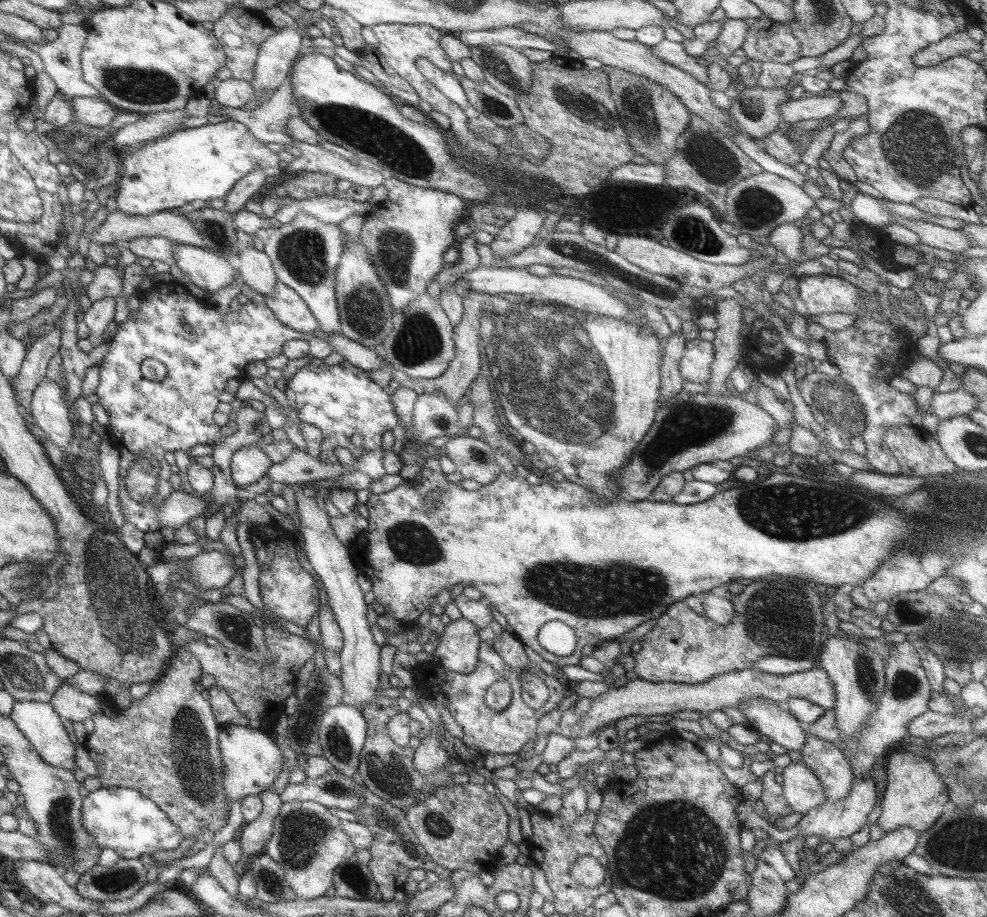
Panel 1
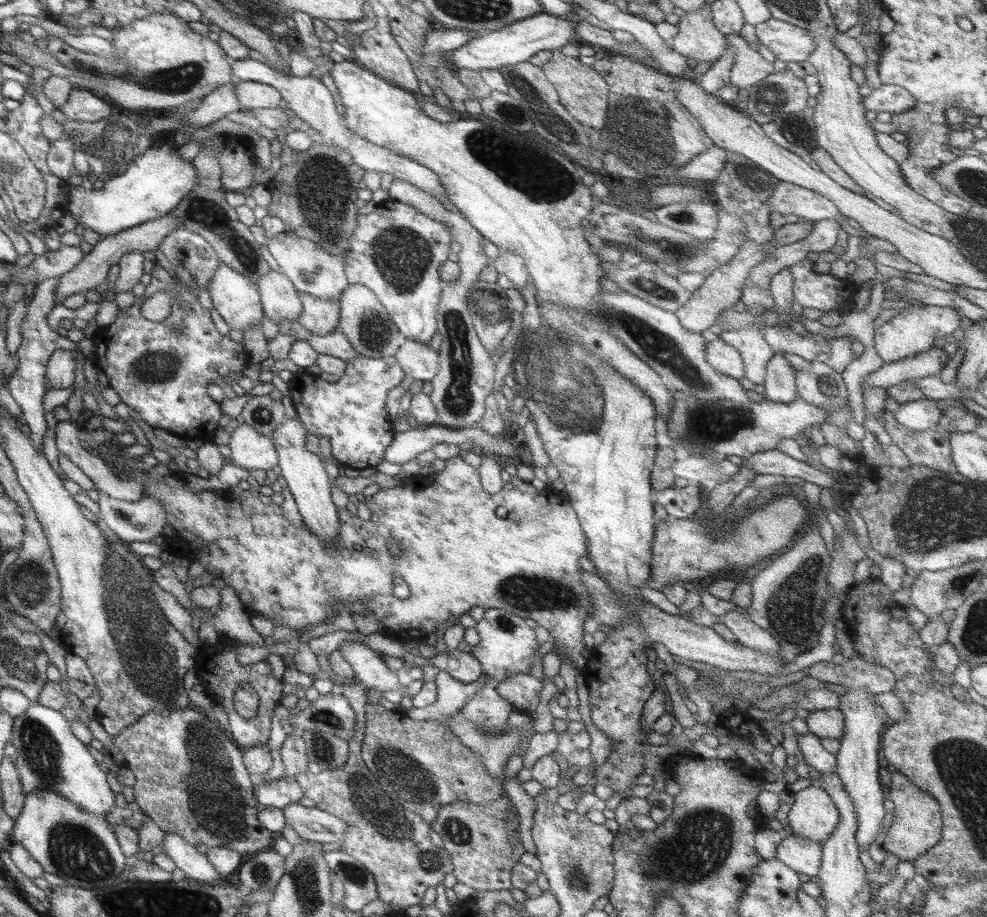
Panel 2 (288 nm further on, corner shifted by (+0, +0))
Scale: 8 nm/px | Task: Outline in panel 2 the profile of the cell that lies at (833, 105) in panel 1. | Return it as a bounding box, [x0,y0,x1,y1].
[859,86,913,114]

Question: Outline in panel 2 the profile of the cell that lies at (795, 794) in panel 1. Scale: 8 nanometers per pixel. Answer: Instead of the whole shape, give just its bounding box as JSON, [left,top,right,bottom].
[787,786,839,844]

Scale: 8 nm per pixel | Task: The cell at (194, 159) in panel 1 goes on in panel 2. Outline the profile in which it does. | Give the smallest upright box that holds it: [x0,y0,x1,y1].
[69,142,197,238]

